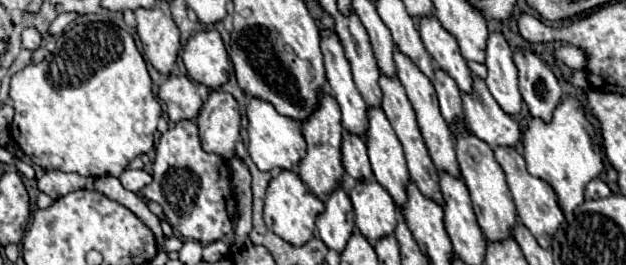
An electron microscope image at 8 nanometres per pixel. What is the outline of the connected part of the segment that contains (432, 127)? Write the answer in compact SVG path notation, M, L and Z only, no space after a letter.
M395 51L395 63L397 63L397 77L401 81L401 85L405 87L407 91L407 97L417 113L417 123L419 123L419 129L423 133L423 139L425 139L425 145L429 149L429 155L437 167L437 171L443 171L443 173L449 173L453 177L459 177L461 179L461 171L459 171L459 163L455 159L455 139L453 139L453 133L449 129L449 125L445 125L445 119L441 117L441 111L439 111L439 105L437 105L437 93L431 85L431 81L417 69L417 65L413 65L413 61L409 61L409 57L405 57L401 51Z

